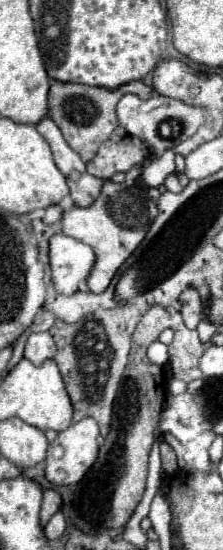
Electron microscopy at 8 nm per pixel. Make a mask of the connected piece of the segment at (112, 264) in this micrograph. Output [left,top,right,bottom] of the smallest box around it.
[61,181,157,293]

